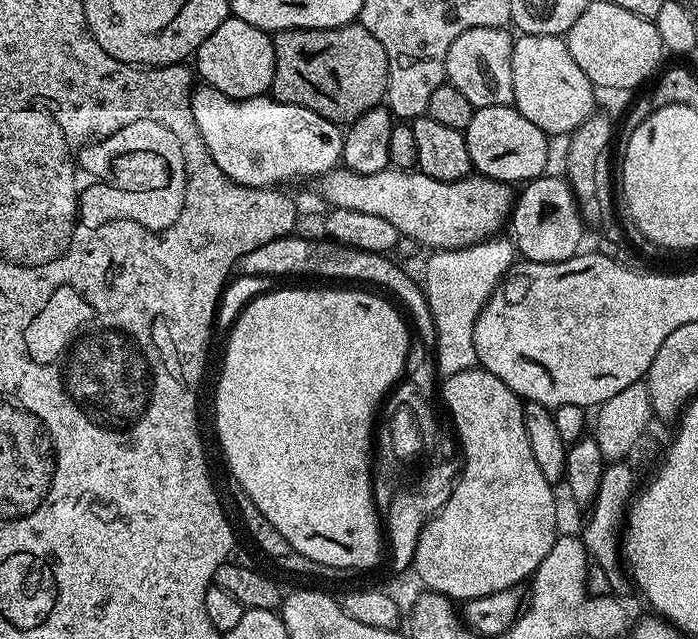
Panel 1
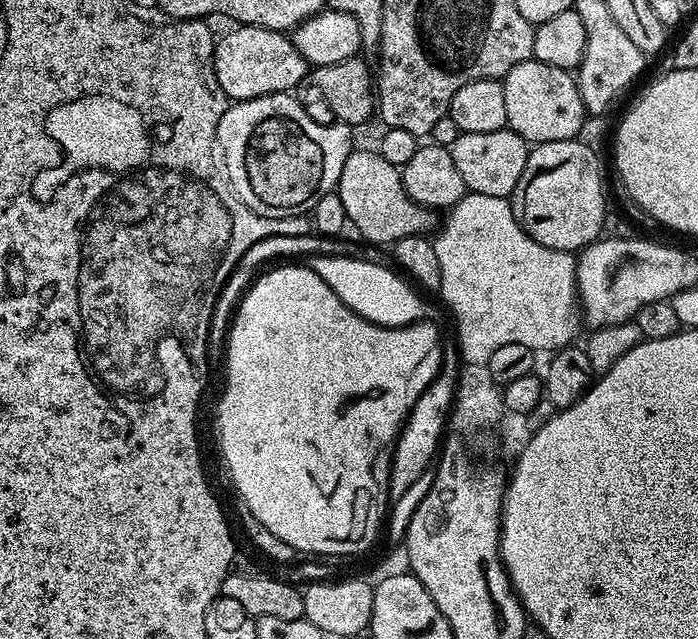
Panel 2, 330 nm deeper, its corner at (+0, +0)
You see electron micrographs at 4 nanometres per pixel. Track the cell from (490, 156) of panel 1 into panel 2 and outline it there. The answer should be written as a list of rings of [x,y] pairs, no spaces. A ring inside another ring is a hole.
[[[507,127],[502,130],[490,130],[490,134],[462,132],[450,146],[450,151],[454,158],[454,166],[458,166],[458,171],[462,173],[462,182],[468,192],[508,198],[518,186],[518,178],[522,178],[522,170],[526,170],[530,145],[527,140],[523,140],[519,134]]]

